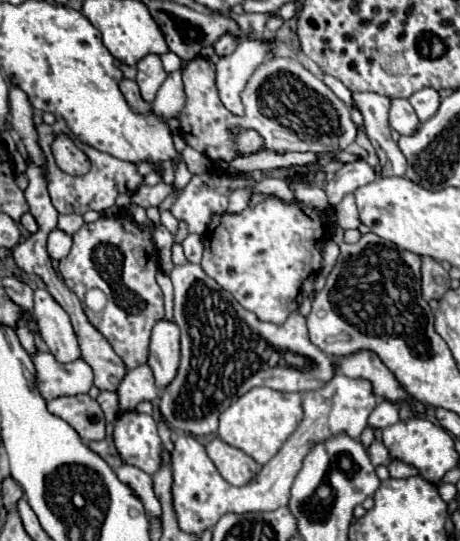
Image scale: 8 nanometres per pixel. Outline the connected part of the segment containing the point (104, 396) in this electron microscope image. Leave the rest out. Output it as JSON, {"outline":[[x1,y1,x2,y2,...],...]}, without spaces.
{"outline":[[102,391,98,395,98,403,104,409,106,424,114,423,114,415,118,413,118,395,112,391]]}

